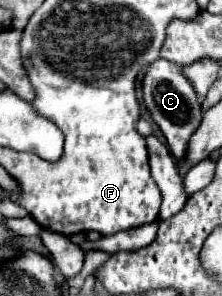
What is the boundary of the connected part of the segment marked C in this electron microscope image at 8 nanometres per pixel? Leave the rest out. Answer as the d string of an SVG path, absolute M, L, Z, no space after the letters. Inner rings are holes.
M162 58L148 64L146 74L142 78L142 96L144 96L144 104L146 104L148 112L152 114L154 122L160 126L162 134L166 136L170 152L176 156L176 160L182 160L188 140L202 120L200 102L196 100L192 84L184 78L182 68L168 60L162 60Z

